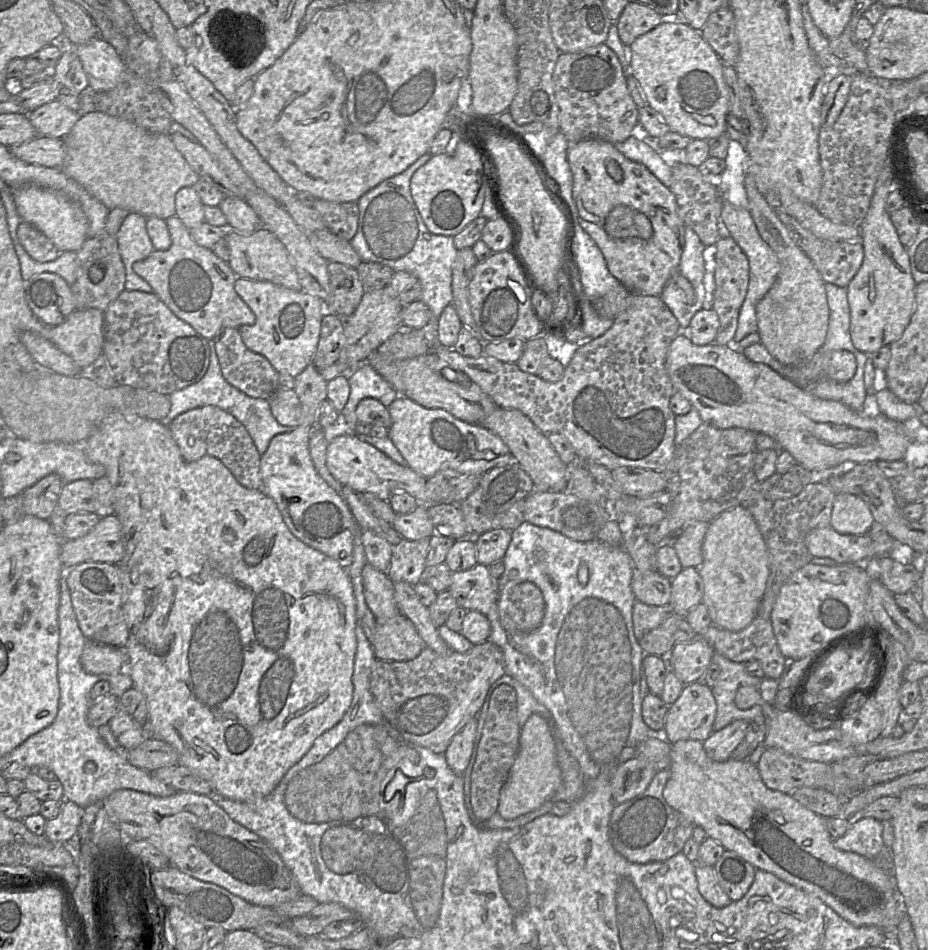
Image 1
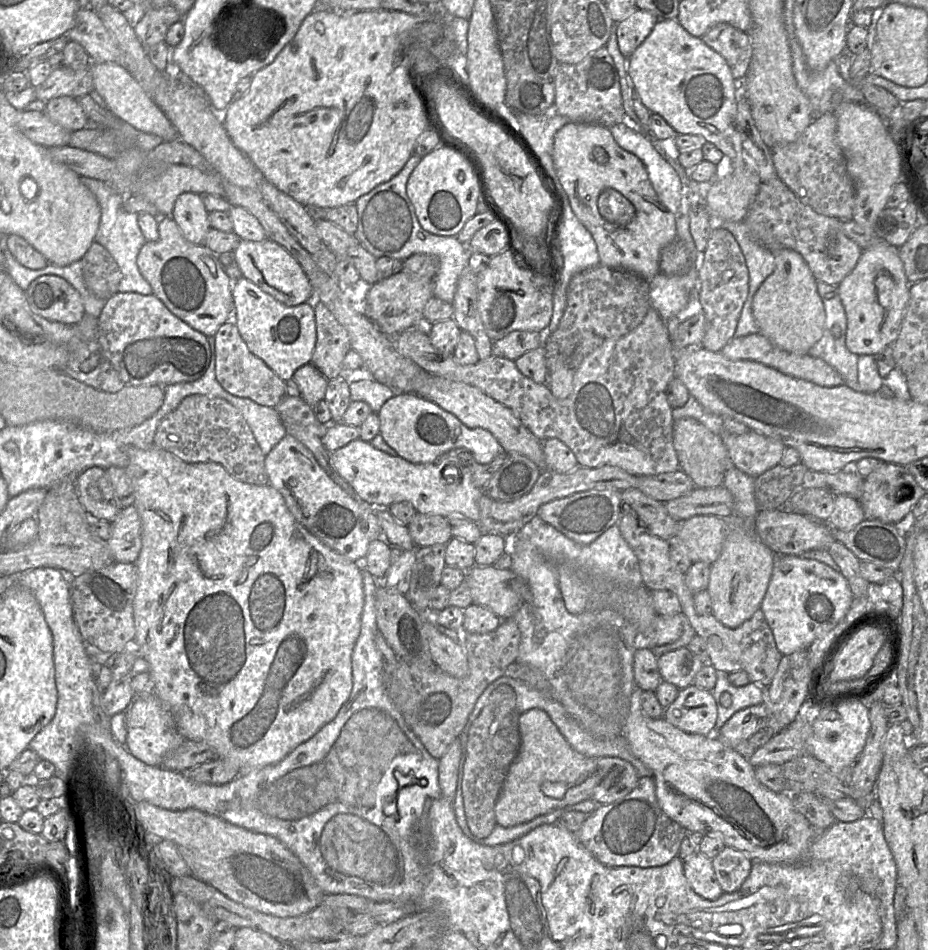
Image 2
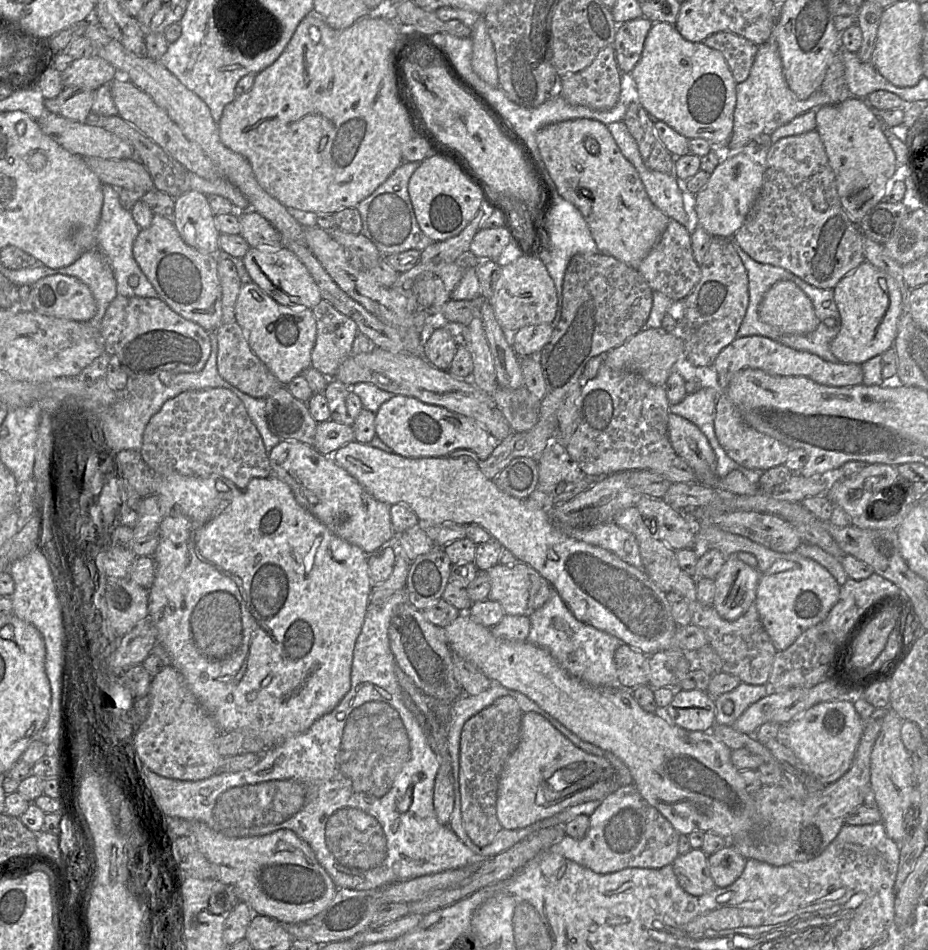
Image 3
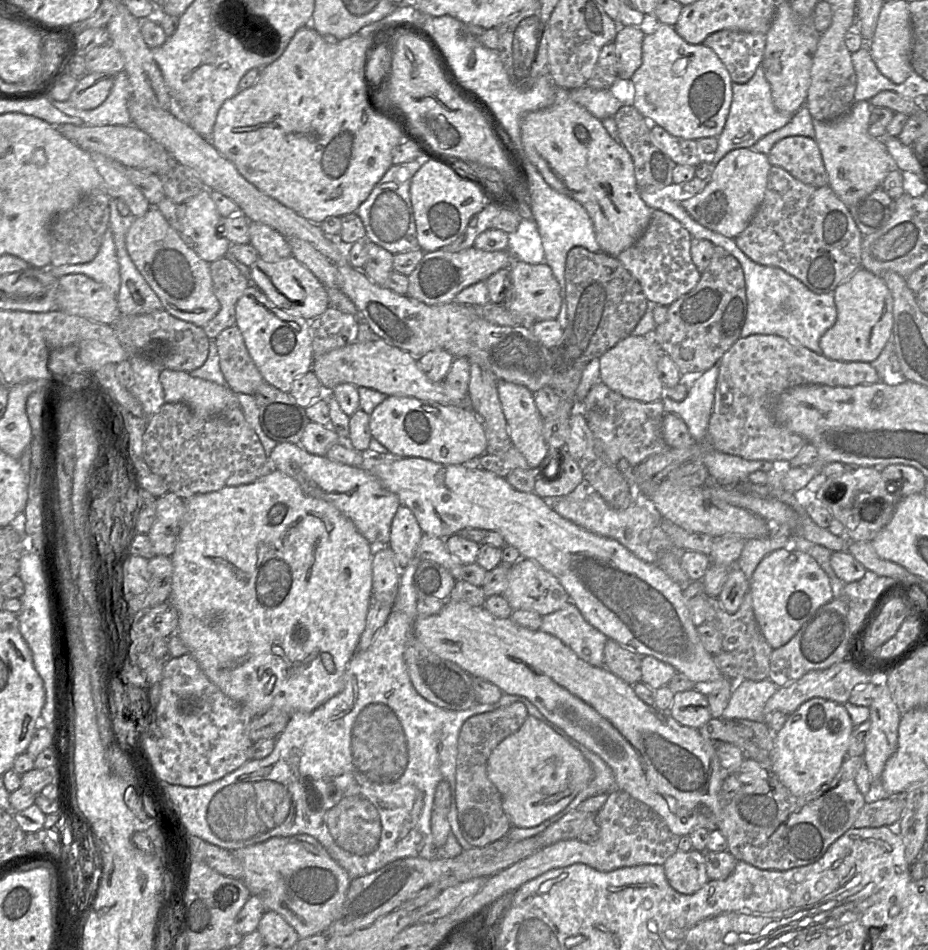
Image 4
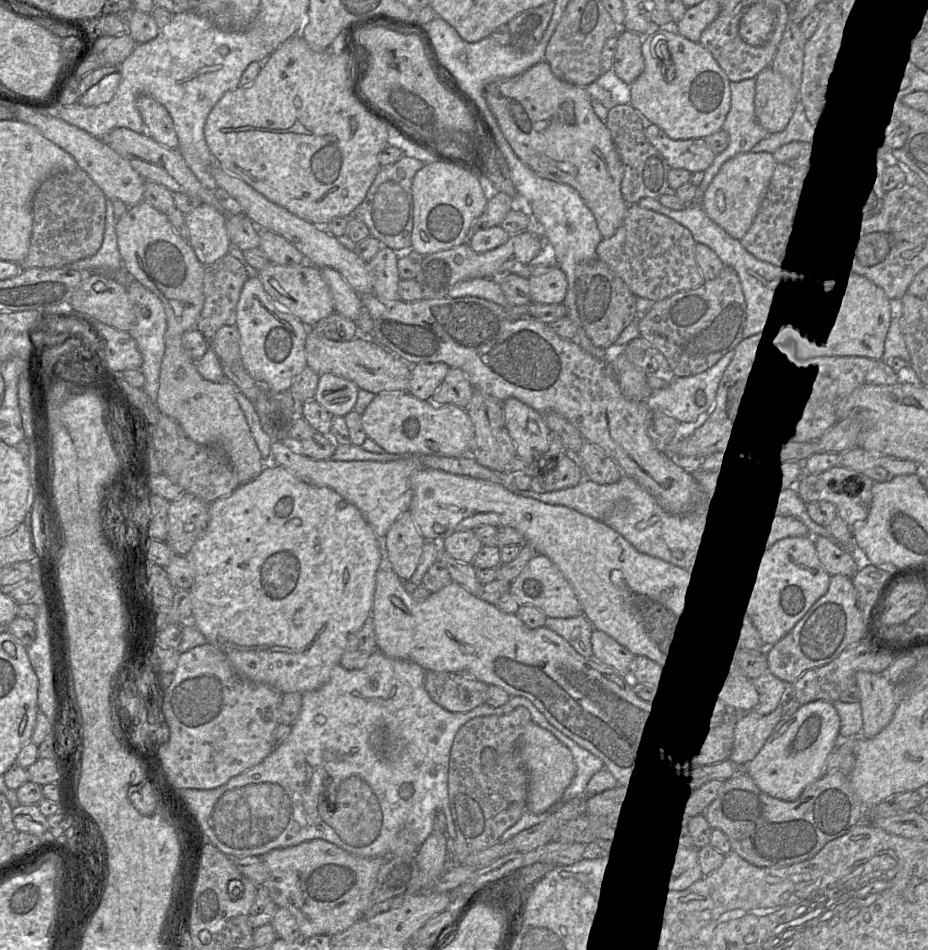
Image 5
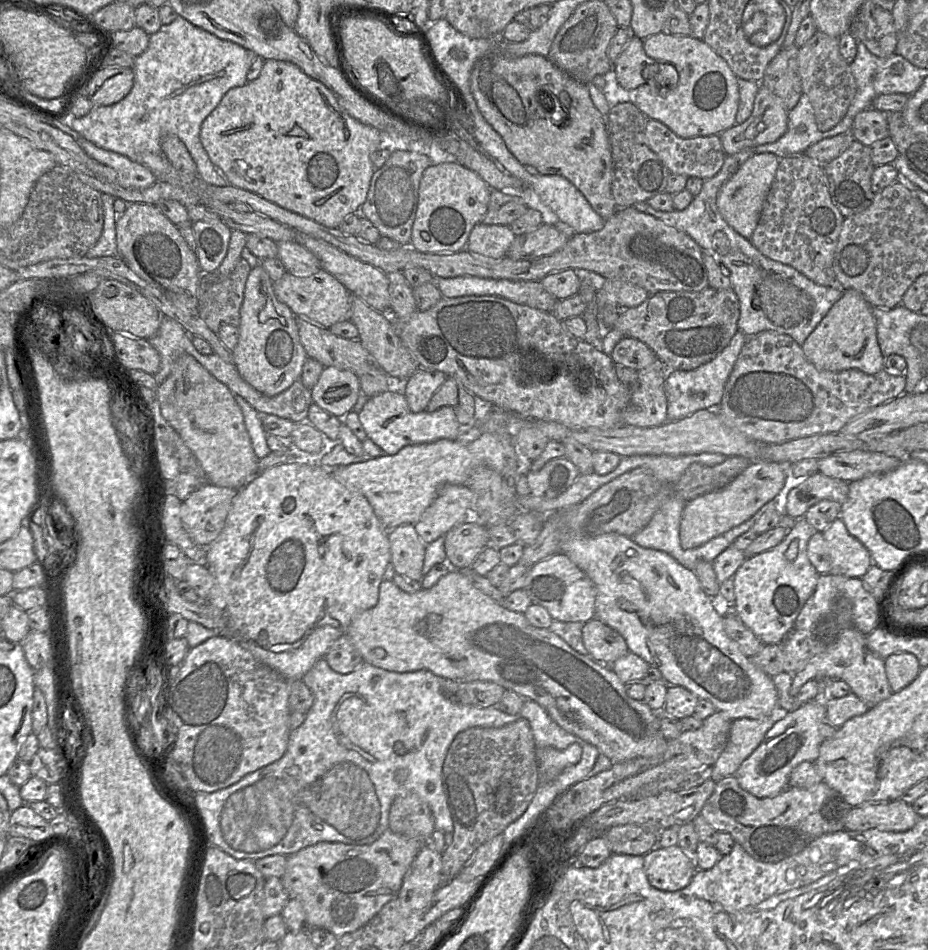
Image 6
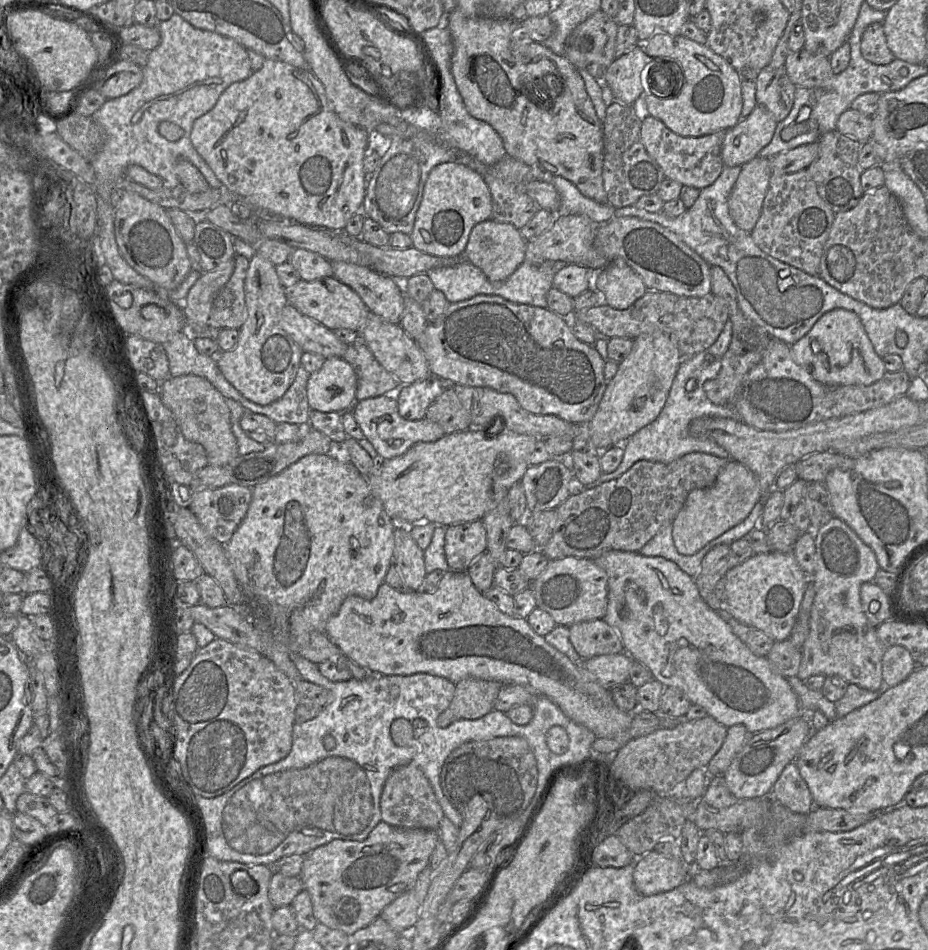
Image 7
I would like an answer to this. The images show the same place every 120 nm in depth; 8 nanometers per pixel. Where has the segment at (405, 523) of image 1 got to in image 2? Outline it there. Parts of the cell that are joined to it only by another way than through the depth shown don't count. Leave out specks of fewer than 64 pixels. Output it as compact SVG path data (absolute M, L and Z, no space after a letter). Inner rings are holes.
M416 513L407 527L416 547L446 544L452 538L450 524L443 516Z

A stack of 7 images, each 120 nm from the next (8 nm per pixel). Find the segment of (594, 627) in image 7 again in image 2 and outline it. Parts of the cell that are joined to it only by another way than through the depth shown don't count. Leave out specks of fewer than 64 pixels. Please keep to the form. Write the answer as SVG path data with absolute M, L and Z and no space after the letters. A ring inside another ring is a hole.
M638 648L633 656L635 687L641 691L655 692L662 678L658 668L657 656L647 648Z

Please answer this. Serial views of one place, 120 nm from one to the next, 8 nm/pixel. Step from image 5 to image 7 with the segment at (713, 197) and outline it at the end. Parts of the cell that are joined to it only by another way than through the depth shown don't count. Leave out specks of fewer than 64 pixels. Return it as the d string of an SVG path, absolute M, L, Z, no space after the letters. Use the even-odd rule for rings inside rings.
M756 156L741 166L730 193L730 216L740 229L748 233L753 230L761 214L771 175L770 158Z

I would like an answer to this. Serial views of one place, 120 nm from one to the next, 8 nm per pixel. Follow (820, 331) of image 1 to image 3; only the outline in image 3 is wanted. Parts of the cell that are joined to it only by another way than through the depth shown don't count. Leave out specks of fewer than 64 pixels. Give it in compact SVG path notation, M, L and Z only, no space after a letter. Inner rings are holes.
M792 281L773 284L758 306L759 318L787 334L813 332L819 320L811 300Z

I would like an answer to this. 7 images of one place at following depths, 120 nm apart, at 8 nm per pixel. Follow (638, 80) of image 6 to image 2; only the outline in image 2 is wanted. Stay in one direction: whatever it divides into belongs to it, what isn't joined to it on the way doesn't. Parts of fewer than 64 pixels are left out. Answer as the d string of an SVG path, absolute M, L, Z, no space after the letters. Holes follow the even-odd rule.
M637 8L617 24L617 41L623 56L631 56L652 32L658 20L653 13Z

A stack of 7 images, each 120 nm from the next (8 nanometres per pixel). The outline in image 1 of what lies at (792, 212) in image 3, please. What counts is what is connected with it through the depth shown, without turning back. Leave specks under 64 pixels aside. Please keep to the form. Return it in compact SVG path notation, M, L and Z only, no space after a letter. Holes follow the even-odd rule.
M782 209L775 210L794 242L811 259L825 283L831 283L846 288L863 262L864 248L862 243L845 240L820 239L802 227L795 218Z

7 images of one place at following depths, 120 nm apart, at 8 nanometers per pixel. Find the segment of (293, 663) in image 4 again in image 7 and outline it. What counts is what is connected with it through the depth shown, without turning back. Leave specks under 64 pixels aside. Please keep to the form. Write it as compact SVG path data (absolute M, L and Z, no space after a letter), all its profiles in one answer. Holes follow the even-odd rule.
M310 454L295 462L276 476L254 486L252 499L247 513L231 539L225 544L226 555L232 565L237 582L240 584L242 604L246 613L252 613L262 624L266 636L284 647L290 654L299 654L308 645L312 632L324 633L328 620L338 612L343 601L349 596L359 596L372 600L382 583L391 564L394 553L394 531L398 525L386 513L381 501L373 494L368 480L351 462L340 462L328 454Z

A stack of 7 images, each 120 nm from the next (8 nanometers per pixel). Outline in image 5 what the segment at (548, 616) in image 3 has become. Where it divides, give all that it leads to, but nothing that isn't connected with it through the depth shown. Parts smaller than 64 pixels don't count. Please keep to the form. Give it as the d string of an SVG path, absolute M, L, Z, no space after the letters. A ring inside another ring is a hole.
M584 614L571 618L547 617L544 626L563 637L583 657L593 657L591 635L594 627Z

